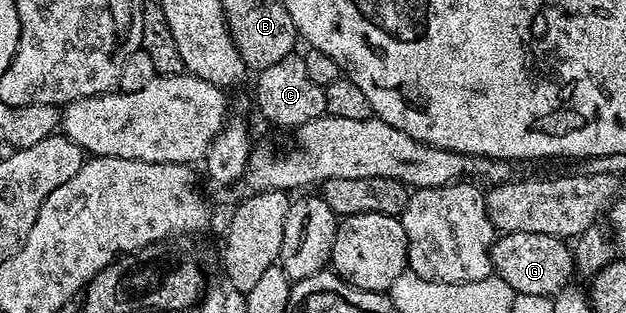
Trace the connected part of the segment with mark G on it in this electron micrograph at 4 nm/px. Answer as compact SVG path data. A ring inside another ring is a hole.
M506 232L498 235L489 247L489 257L494 273L511 286L519 295L543 295L552 297L570 283L571 248L564 239L551 234L527 234ZM567 244L567 245L565 245Z

